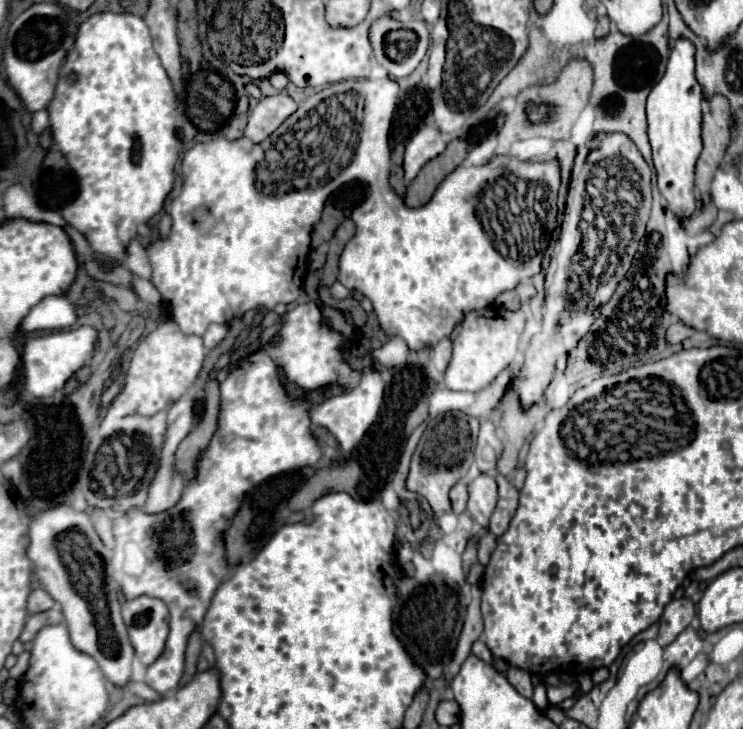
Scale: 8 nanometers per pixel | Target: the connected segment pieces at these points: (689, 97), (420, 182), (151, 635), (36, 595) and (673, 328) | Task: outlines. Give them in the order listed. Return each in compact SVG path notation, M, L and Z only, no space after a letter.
M689 40L673 42L667 72L651 90L647 100L649 142L653 148L653 164L657 170L657 188L667 200L667 208L679 218L689 218L697 210L695 194L695 160L701 152L699 128L703 114L703 94L695 80L695 48Z
M451 140L447 144L447 150L443 154L439 154L435 160L429 160L419 176L415 176L415 180L407 186L407 194L405 194L405 204L411 208L423 206L431 200L433 192L437 190L437 186L441 184L441 180L451 174L469 154L469 142L467 140Z
M139 596L123 604L123 622L129 632L135 656L145 664L153 664L165 646L169 634L169 610L159 598Z
M35 588L31 594L29 594L29 612L45 612L49 608L53 608L55 600L51 600L51 596L43 590L43 588Z
M677 320L677 322L673 322L673 324L667 328L667 342L669 342L669 344L679 344L679 342L687 340L687 338L693 334L693 330L691 330L689 326L681 328L679 324L681 324L681 322Z

